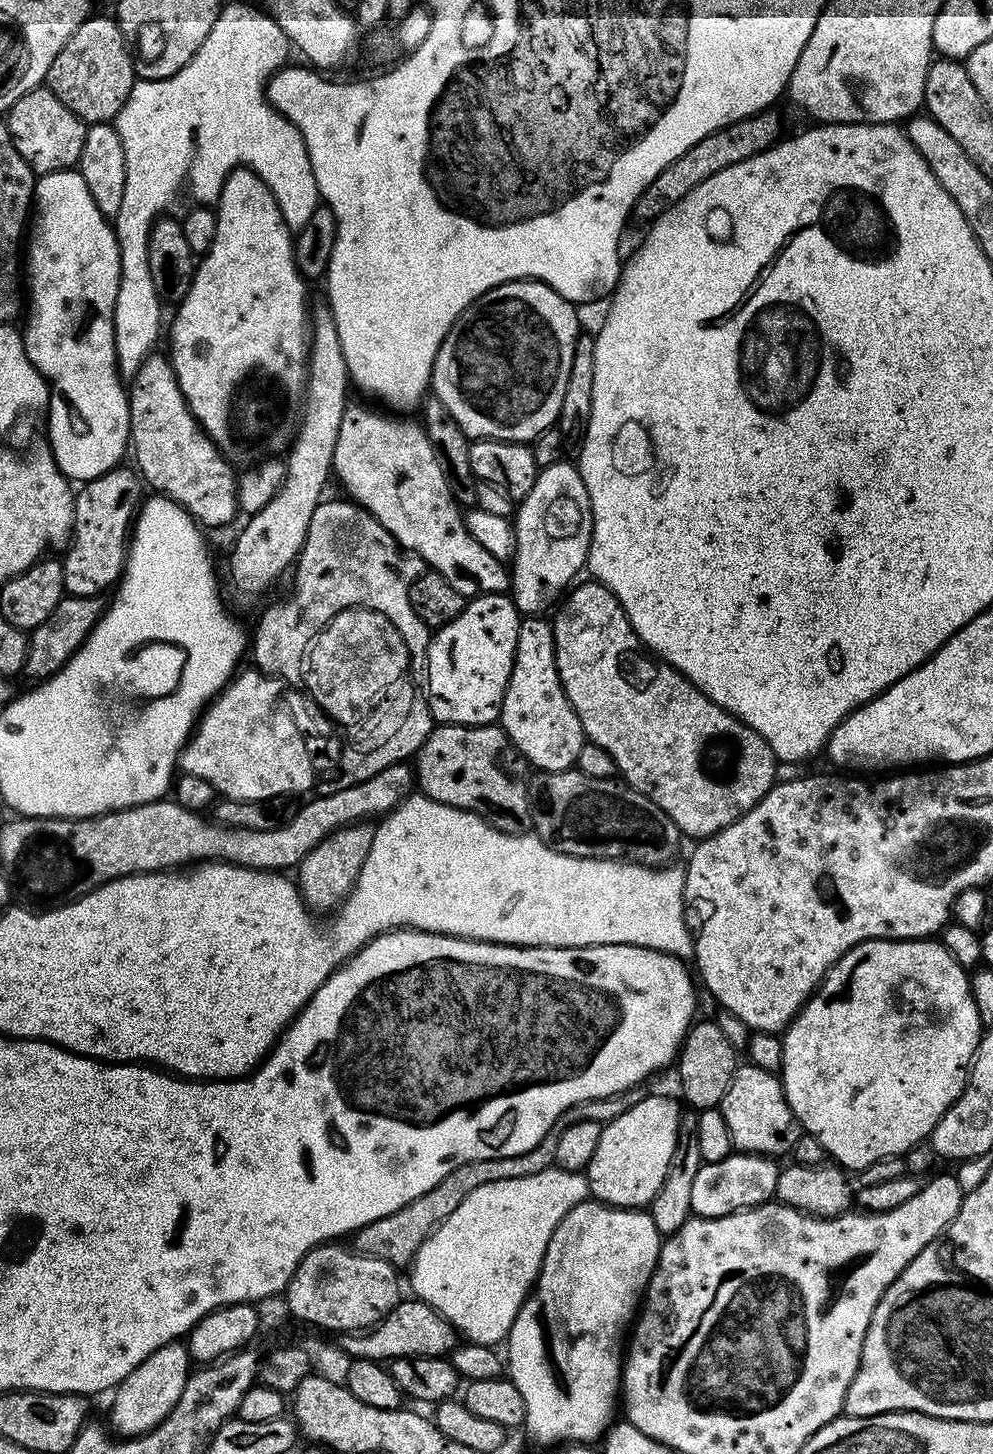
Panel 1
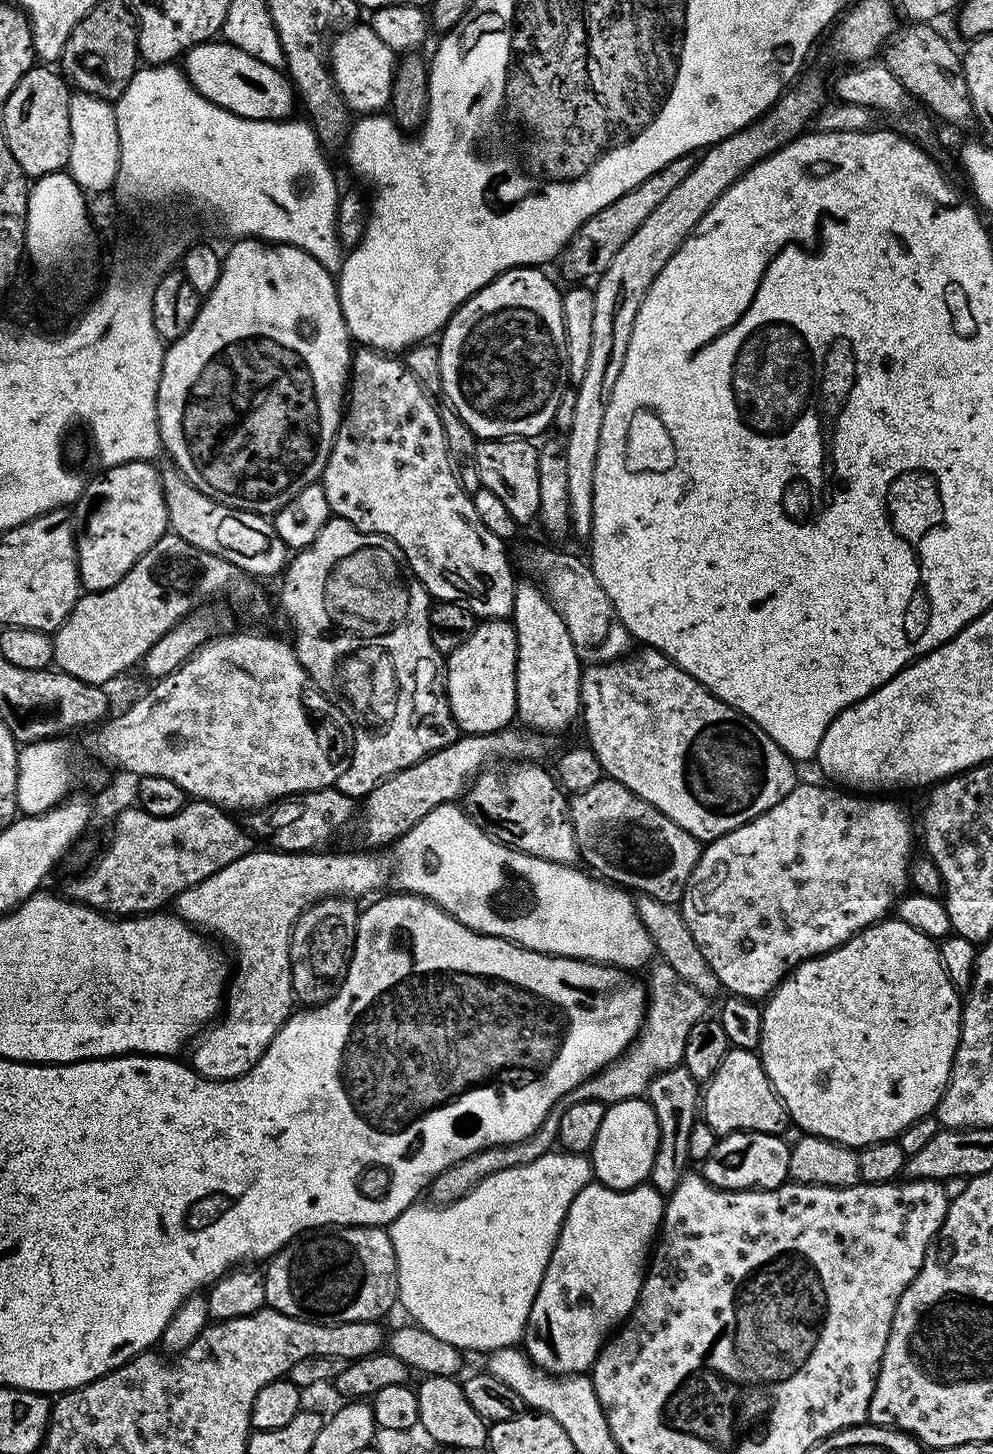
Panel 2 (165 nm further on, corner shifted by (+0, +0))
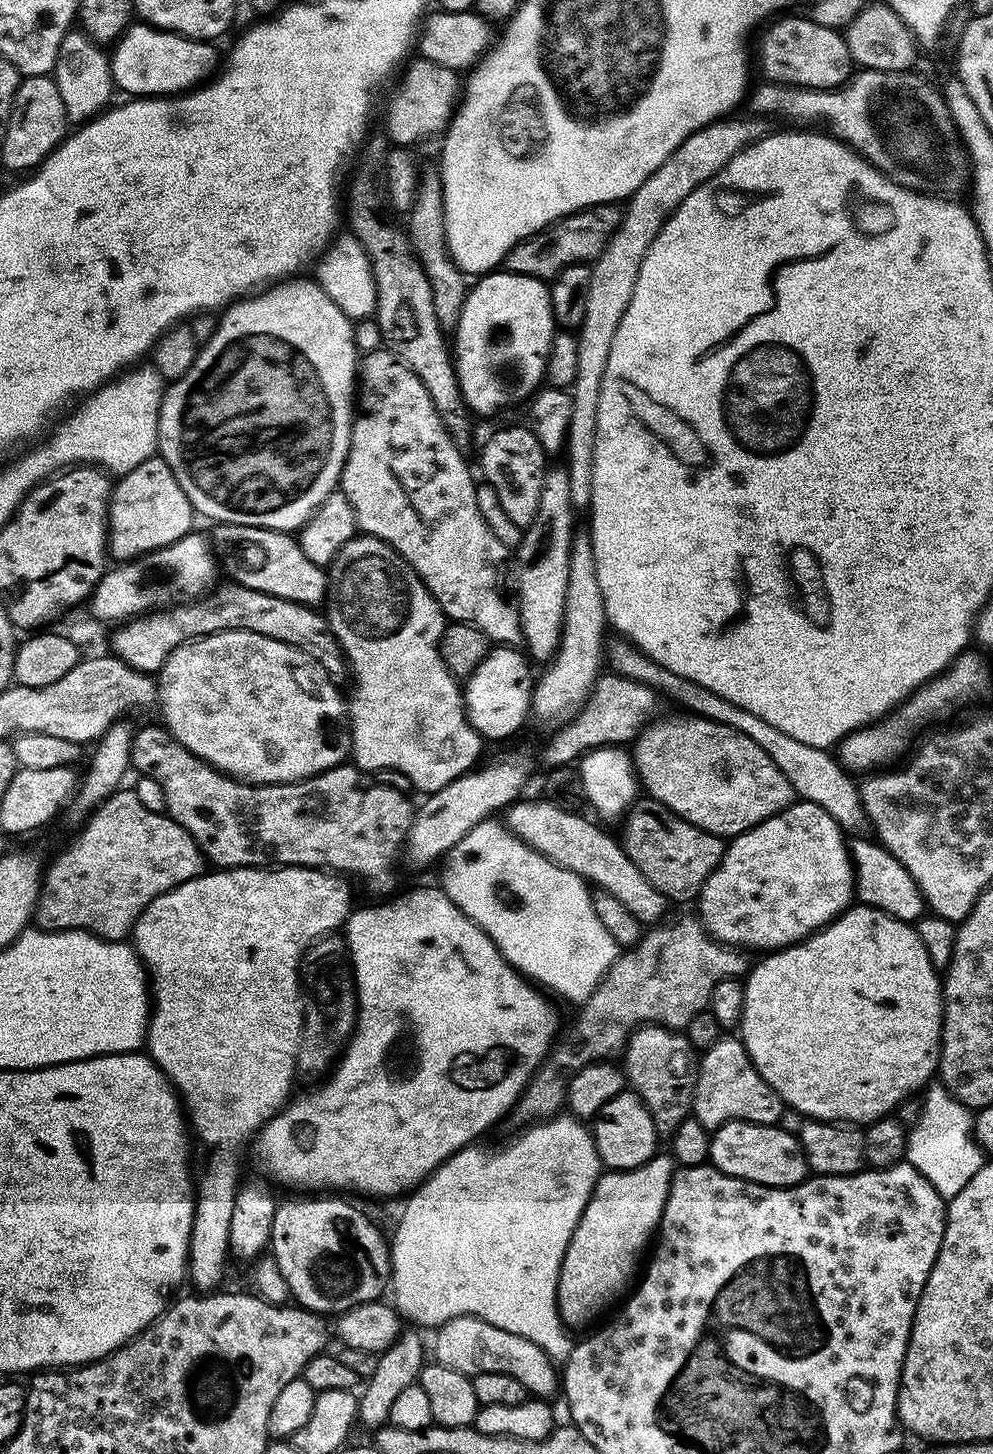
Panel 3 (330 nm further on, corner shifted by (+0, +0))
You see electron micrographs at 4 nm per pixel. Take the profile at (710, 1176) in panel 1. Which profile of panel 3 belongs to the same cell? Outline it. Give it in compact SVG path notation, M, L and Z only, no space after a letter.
M731 1120L711 1133L711 1167L726 1176L765 1184L771 1188L792 1188L801 1184L810 1169L797 1137L771 1124L748 1124L745 1120Z

